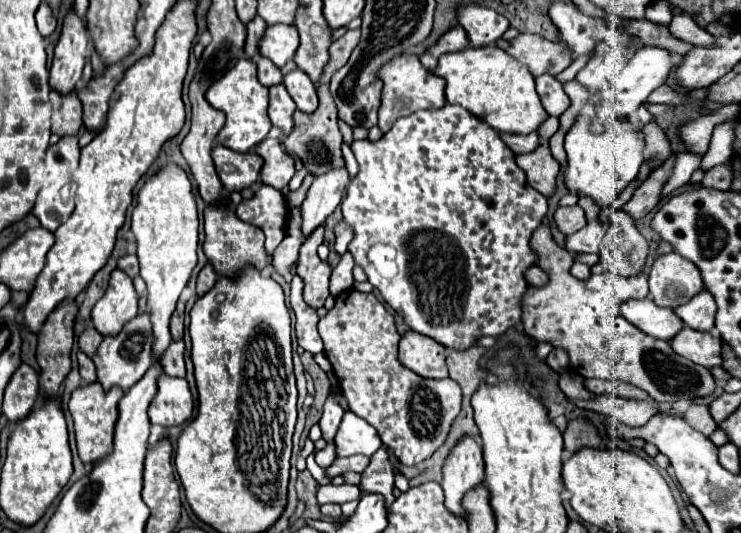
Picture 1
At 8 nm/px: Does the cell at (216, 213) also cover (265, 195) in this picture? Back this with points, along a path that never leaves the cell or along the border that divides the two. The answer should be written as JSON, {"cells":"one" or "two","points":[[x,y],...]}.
{"cells":"two","points":[[235,208],[240,220],[253,224],[264,232],[266,250],[272,256]]}

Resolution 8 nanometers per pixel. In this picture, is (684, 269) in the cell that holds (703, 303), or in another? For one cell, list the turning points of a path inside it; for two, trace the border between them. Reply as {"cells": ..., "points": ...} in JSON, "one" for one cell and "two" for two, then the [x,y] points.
{"cells":"two","points":[[674,311],[676,308],[692,300],[692,298],[695,298],[696,294],[700,294],[705,289]]}

